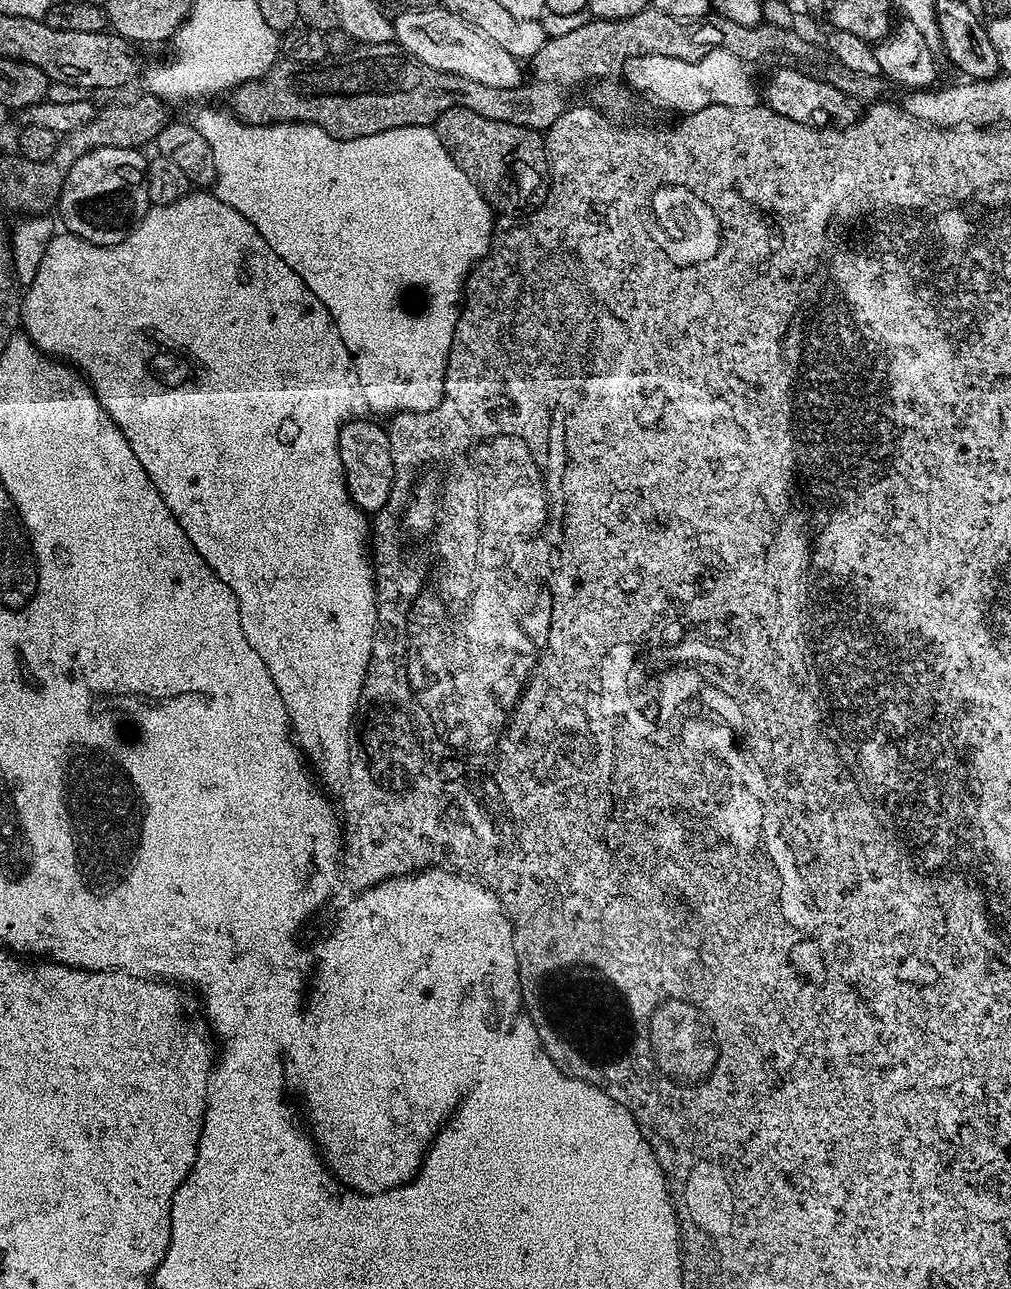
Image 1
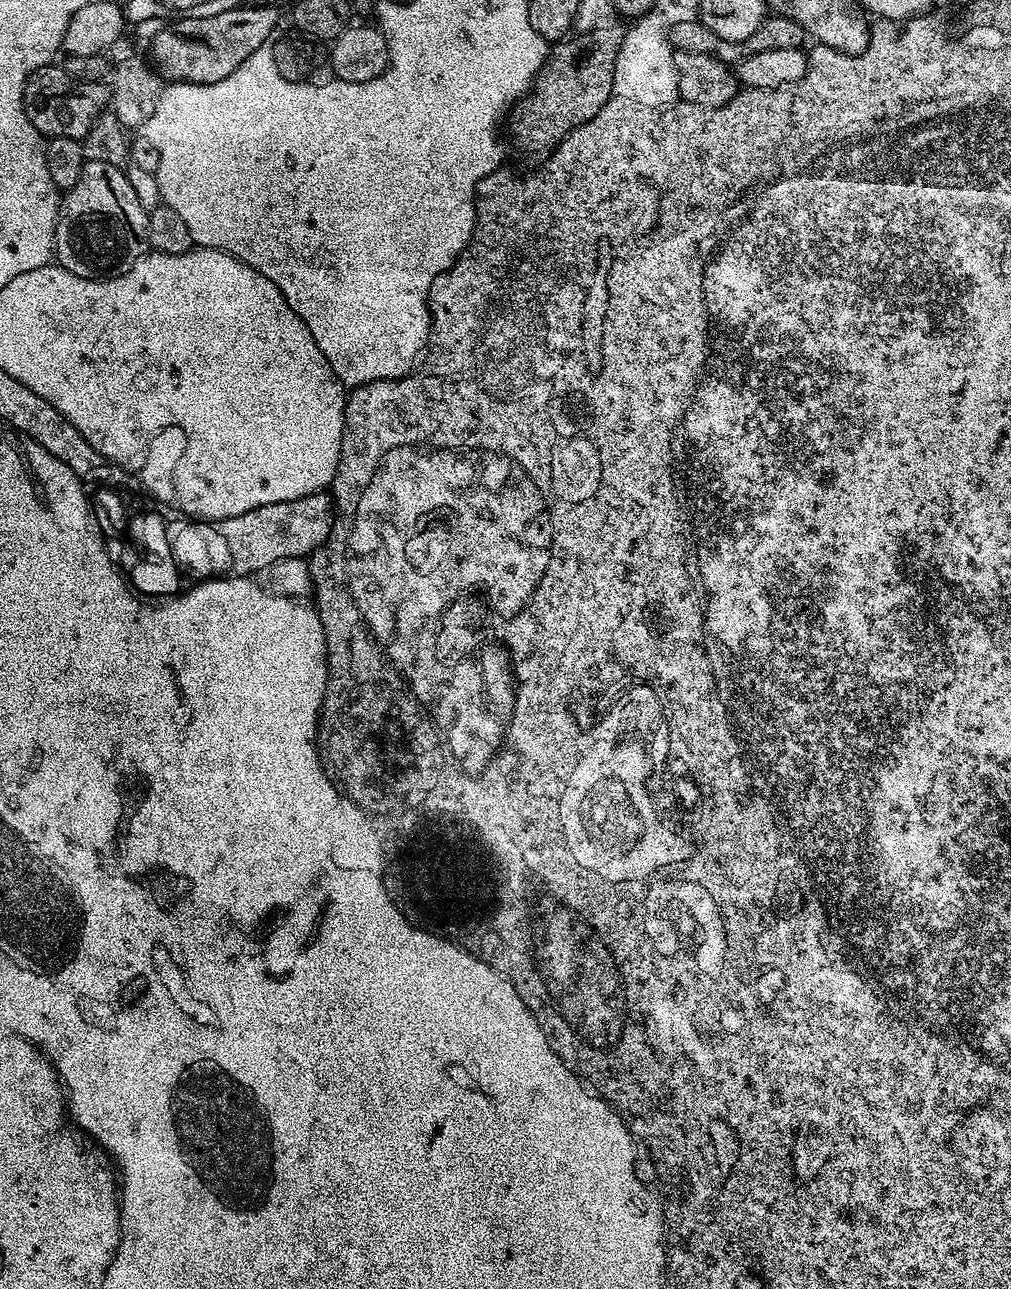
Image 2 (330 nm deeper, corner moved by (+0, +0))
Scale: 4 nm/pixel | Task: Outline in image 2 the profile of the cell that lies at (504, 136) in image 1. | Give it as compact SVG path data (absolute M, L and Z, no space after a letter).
M614 22L609 28L572 34L551 45L548 58L541 66L528 95L519 101L520 113L512 124L512 136L522 151L551 153L573 128L590 122L590 118L594 118L594 114L598 114L598 110L602 110L602 106L613 99L615 59L622 49L625 31L625 25Z

